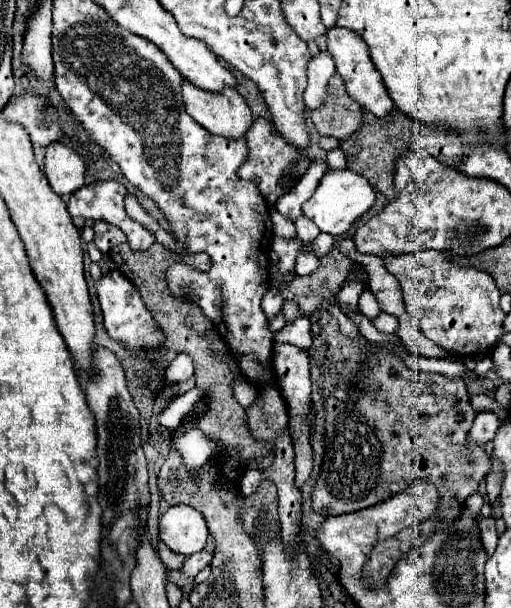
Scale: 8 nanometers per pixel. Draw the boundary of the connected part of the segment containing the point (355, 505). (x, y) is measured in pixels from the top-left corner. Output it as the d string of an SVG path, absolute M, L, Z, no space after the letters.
M378 344L368 358L368 382L378 388L378 394L368 392L362 396L360 388L342 382L336 392L326 400L326 452L322 474L312 494L312 508L322 516L340 516L376 506L400 492L414 480L426 480L440 492L438 512L440 520L456 520L464 500L478 490L478 484L490 472L492 462L484 450L466 448L466 432L470 430L476 410L470 406L466 384L462 378L450 378L434 372L414 372L400 358L382 350Z

